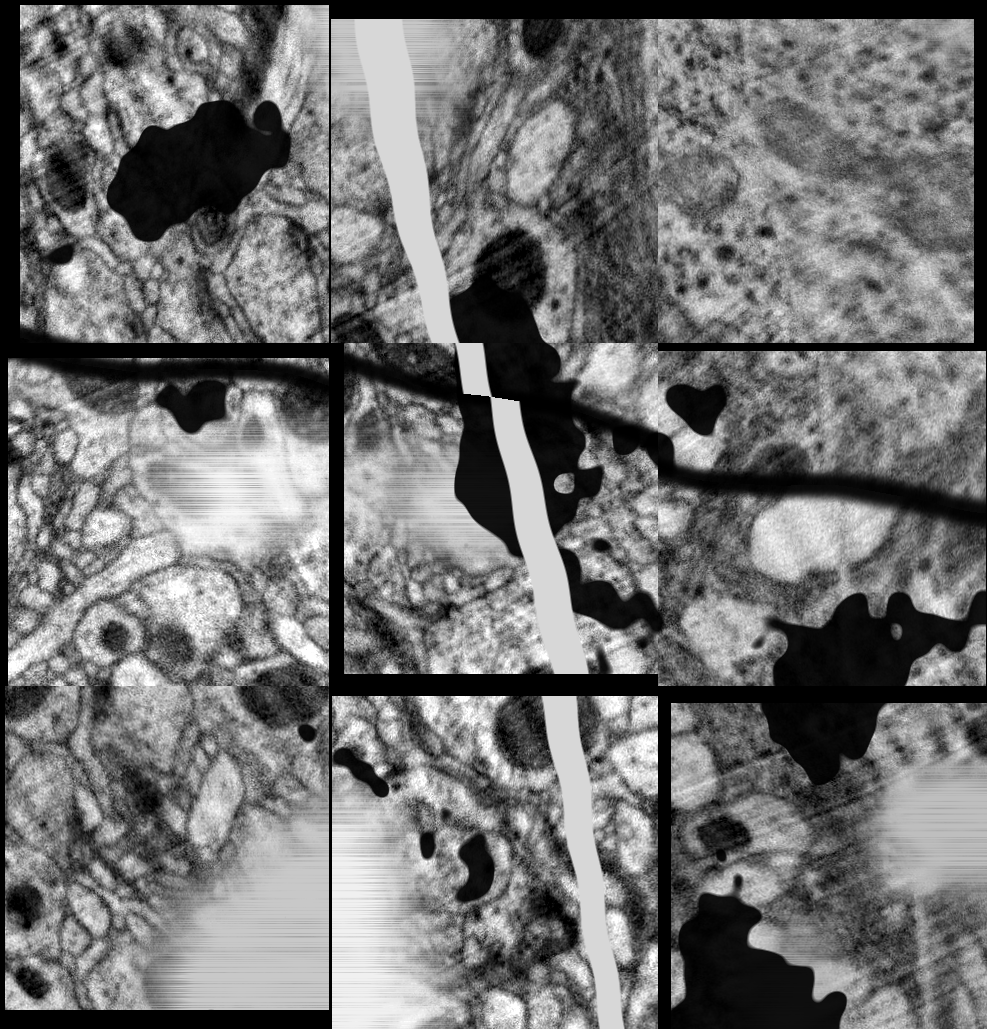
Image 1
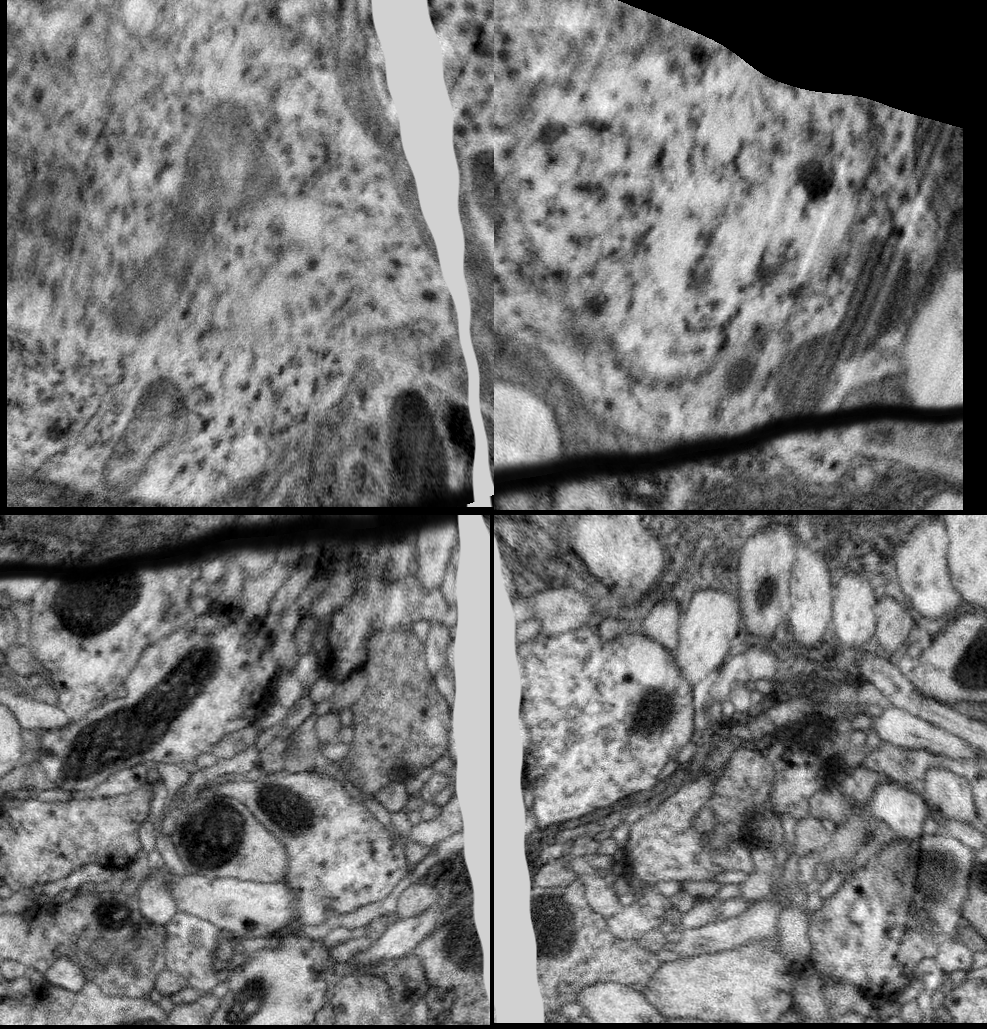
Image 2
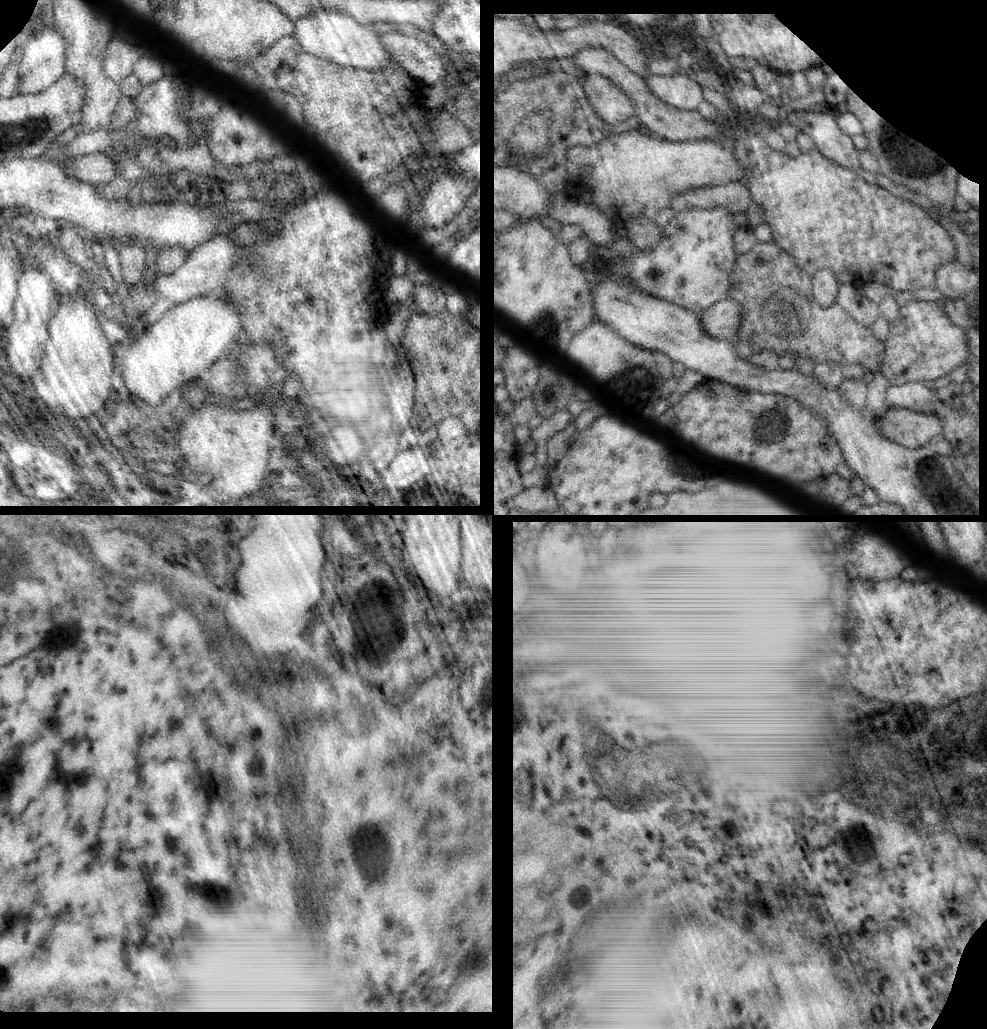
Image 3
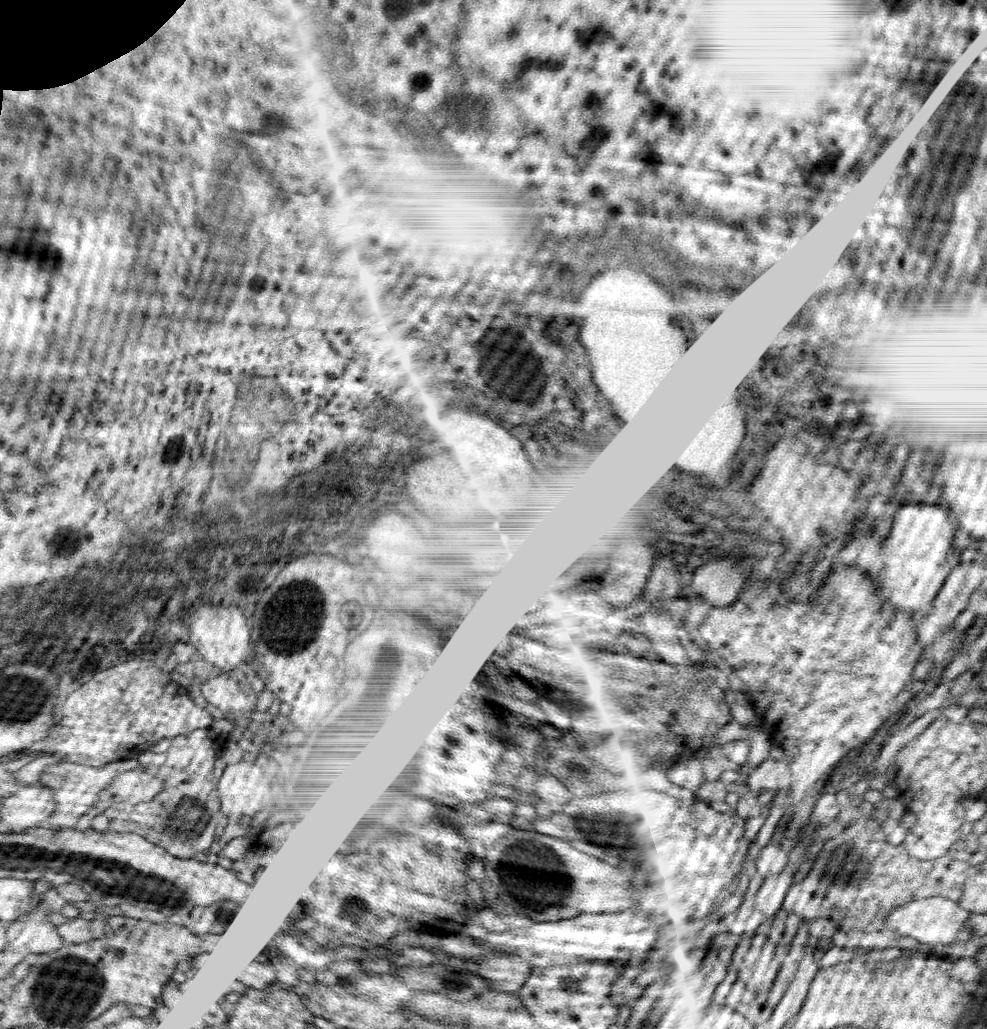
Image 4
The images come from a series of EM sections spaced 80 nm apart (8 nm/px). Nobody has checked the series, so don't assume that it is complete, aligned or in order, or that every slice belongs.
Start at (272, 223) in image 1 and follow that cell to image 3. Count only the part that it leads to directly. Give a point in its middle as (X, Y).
(710, 422)

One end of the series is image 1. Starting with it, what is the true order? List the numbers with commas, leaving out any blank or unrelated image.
1, 2, 4, 3

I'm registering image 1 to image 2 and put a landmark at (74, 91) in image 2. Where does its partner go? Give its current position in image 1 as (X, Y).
(966, 26)

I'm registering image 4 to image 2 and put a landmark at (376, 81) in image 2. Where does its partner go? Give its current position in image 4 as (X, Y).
(363, 60)

